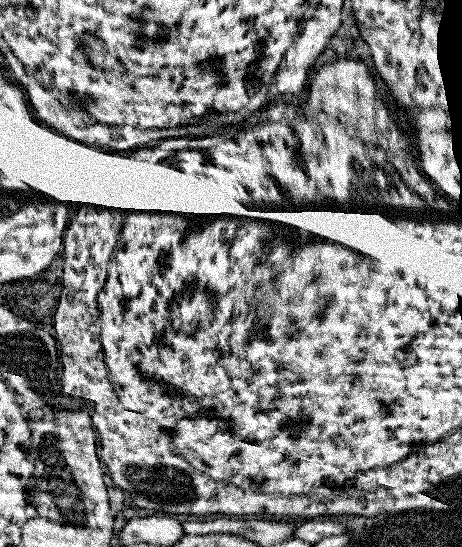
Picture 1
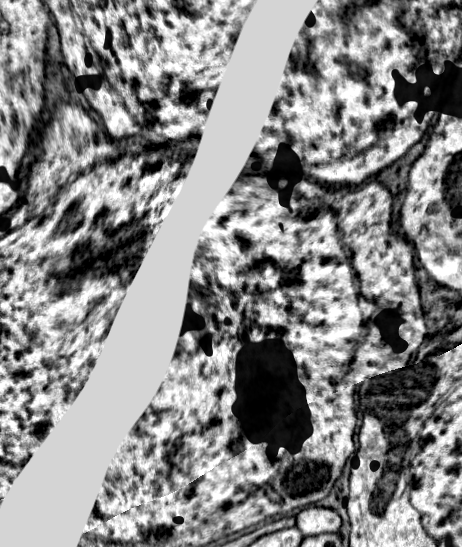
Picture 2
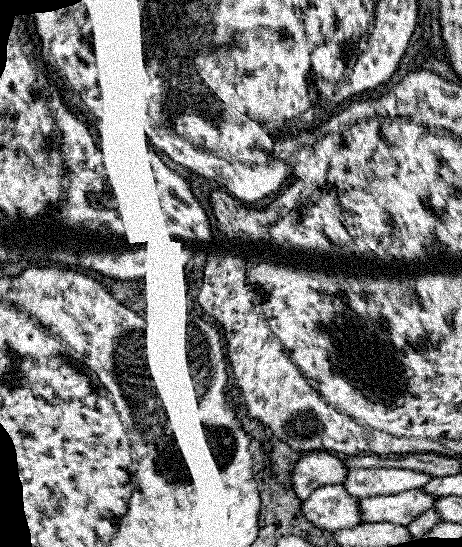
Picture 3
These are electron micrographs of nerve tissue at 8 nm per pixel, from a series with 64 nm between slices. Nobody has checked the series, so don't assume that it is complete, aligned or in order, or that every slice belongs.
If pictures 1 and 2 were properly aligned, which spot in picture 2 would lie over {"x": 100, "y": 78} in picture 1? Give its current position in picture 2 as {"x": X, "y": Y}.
{"x": 360, "y": 107}

